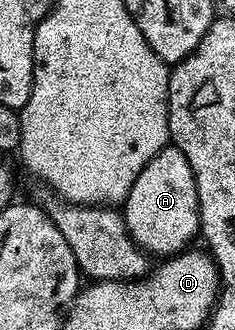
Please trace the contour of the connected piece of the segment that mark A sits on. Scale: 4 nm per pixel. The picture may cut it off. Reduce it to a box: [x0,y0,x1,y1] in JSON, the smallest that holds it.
[121,143,199,259]

